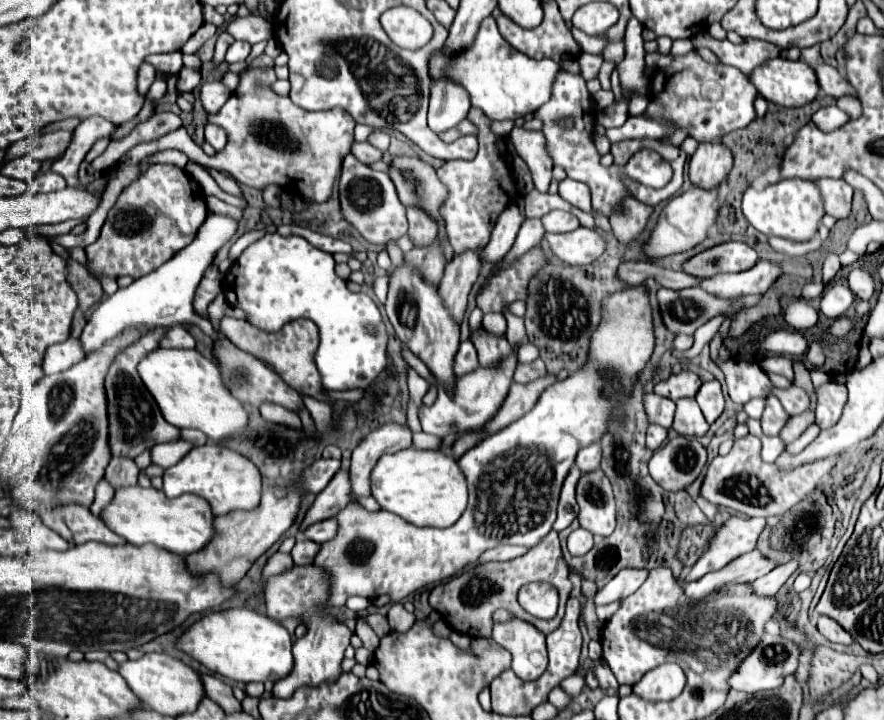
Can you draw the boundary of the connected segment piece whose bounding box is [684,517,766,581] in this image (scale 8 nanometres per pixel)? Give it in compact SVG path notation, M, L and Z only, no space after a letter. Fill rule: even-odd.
M730 517L716 533L710 547L702 553L702 557L690 567L686 581L694 581L704 577L710 571L722 569L732 559L740 557L746 551L752 551L760 531L764 529L766 519L738 519Z

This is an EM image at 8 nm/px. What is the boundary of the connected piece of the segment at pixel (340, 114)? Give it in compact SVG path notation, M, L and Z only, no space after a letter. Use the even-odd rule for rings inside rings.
M248 67L240 73L240 83L222 109L218 113L206 113L208 123L216 123L226 131L228 143L214 157L198 163L208 169L226 171L238 183L254 189L280 185L284 191L314 205L326 203L340 177L342 159L354 143L352 131L356 121L344 109L314 113L300 109L290 97L272 91L270 85L274 81L274 67ZM256 81L264 87L254 89Z

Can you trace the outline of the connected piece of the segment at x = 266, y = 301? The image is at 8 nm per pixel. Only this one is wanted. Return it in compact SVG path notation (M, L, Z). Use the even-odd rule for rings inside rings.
M277 232L266 233L262 239L246 247L240 259L236 259L236 263L224 275L224 281L226 281L224 289L228 289L230 293L232 293L232 273L234 273L234 293L236 293L236 299L232 299L232 305L246 313L246 321L250 325L256 325L258 329L264 329L268 333L276 333L288 321L301 317L314 319L320 331L320 345L314 353L314 361L318 365L324 389L346 391L346 389L368 387L386 369L388 333L386 333L386 325L382 321L380 309L368 295L348 291L346 281L342 281L334 273L334 259L330 253L316 249L304 237L296 237L296 235L282 237ZM366 325L376 325L376 335L370 335L366 331Z

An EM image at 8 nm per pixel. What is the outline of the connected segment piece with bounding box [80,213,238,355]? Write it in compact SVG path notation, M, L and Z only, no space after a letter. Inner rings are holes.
M210 213L200 225L192 245L184 247L176 257L166 261L160 269L136 279L132 285L118 289L114 295L108 295L98 303L98 307L92 311L82 335L80 335L80 345L84 355L94 353L96 349L102 349L104 343L112 341L126 329L158 329L158 327L170 327L170 325L184 325L188 321L196 321L198 317L194 315L194 295L200 285L200 279L204 277L206 269L214 263L216 253L234 239L238 231L238 219L230 215L218 215Z

